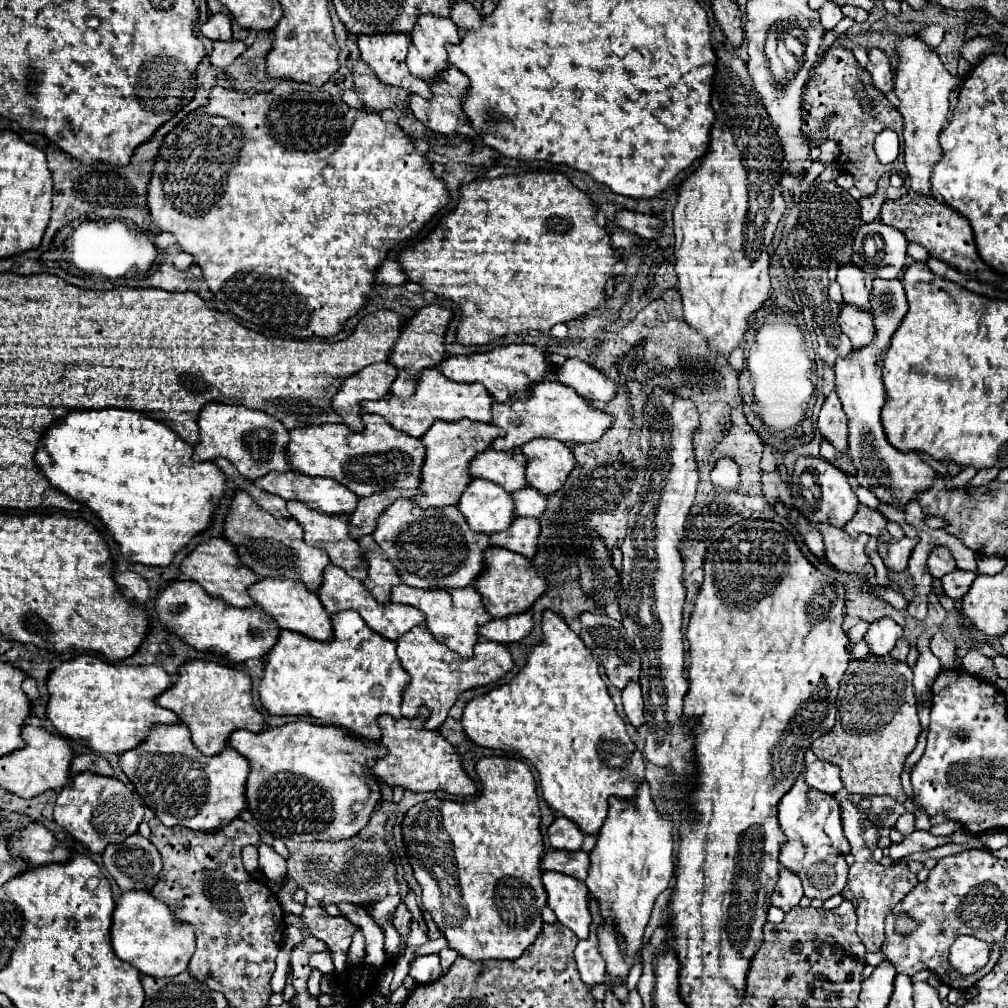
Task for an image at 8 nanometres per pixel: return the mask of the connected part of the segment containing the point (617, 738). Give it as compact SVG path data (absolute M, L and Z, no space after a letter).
M553 610L543 612L541 630L541 642L537 642L527 654L523 670L515 674L509 684L497 686L487 694L471 698L465 704L461 724L465 734L475 744L513 752L529 760L539 772L545 802L555 812L573 820L585 834L597 834L607 818L609 796L633 796L637 784L645 778L645 762L629 738L625 722L615 710L591 650Z

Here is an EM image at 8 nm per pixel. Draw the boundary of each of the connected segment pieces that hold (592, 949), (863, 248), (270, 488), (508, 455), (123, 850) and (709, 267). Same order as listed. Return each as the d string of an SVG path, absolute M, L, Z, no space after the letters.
M591 898L589 900L589 912L591 912L591 930L589 930L589 936L579 940L577 942L577 948L575 948L575 962L577 962L577 970L581 974L581 980L587 984L587 986L593 986L593 984L601 984L605 982L605 962L603 962L603 956L599 952L599 938L597 938L597 932L603 928L601 924L601 912L599 912L599 906L597 902Z
M881 220L863 224L853 244L853 264L859 260L865 274L885 280L903 280L909 240Z
M269 472L261 478L255 478L253 484L265 492L277 494L285 500L299 500L305 502L309 508L323 512L323 514L351 514L353 506L357 504L357 496L349 490L345 490L345 486L341 486L339 482L333 482L331 478L321 478L321 476L305 476L305 474L297 474L297 472Z
M483 450L469 462L469 474L491 480L507 492L527 486L525 480L525 456L519 450Z
M133 834L121 844L109 844L101 856L105 870L123 892L151 890L161 872L157 848L141 834Z
M725 46L717 48L717 58L719 58L719 62L717 62L717 72L715 72L715 80L713 80L713 98L711 98L711 106L715 110L715 124L711 128L711 146L709 146L709 152L705 154L705 158L701 160L699 168L693 174L689 174L687 180L681 182L679 202L677 202L675 210L673 210L673 224L675 224L675 260L677 260L675 262L675 272L677 272L677 290L679 290L681 302L683 302L683 318L693 330L697 330L701 336L707 338L709 348L711 348L713 354L721 354L721 356L729 358L731 352L743 342L749 316L769 296L771 284L769 284L769 250L767 248L769 248L769 244L773 240L777 222L785 212L785 200L781 196L781 184L779 184L779 178L783 176L783 150L781 150L781 144L777 142L773 124L769 122L769 116L767 116L765 108L761 106L761 98L759 98L757 90L753 90L753 82L749 78L747 66L745 66L745 62L741 58L733 56Z

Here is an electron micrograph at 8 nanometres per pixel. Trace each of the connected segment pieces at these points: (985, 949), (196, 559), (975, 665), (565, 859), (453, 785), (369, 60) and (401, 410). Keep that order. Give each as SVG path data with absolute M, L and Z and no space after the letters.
M961 936L951 946L951 966L961 974L973 974L985 966L989 952L991 952L989 944L973 936Z
M207 538L201 544L197 544L193 548L193 552L187 554L185 560L181 562L181 572L185 576L189 576L191 580L199 582L209 596L221 598L229 606L239 606L239 608L253 606L253 600L247 594L247 588L253 582L257 582L259 578L247 566L237 562L237 554L235 554L233 546L229 546L229 542L225 542L223 538Z
M976 649L967 652L962 659L962 668L972 675L983 674L989 677L991 683L999 678L994 671L993 662Z
M551 850L543 856L541 860L541 870L557 870L563 874L569 874L577 880L585 880L589 872L589 852L577 850L577 852L567 852L567 850Z
M389 714L377 718L381 728L381 746L387 748L387 756L377 758L371 766L371 774L389 786L401 786L413 792L447 792L455 796L471 796L477 792L473 780L465 774L453 746L441 738L437 730L427 730L418 716L395 720Z
M377 34L377 38L359 36L357 44L361 50L361 60L375 70L375 76L383 84L399 86L409 94L417 94L427 100L433 98L429 84L421 82L421 78L413 78L405 66L411 38L405 38L403 34Z
M427 368L427 370L421 370L419 380L415 382L415 392L407 400L399 400L399 398L365 400L361 402L361 410L379 414L395 430L419 438L421 434L425 434L425 430L429 430L433 420L457 422L461 418L469 418L469 420L479 420L479 422L491 422L491 404L493 404L493 398L481 384L449 382L447 378L443 378L443 374L439 374L437 368Z

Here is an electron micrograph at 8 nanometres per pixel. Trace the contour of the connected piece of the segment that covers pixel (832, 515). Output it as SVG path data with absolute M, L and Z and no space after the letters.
M799 456L789 486L795 498L795 508L799 508L801 514L809 518L809 522L829 522L833 526L843 528L845 522L857 512L859 500L851 490L847 474L823 458Z

